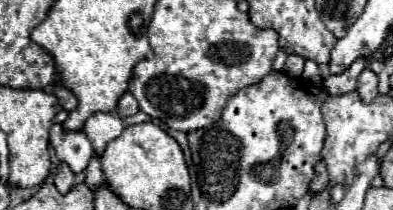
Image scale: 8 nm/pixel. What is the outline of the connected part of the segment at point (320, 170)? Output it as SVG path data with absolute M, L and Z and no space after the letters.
M320 159L320 161L316 163L316 167L314 167L314 179L312 179L310 191L312 191L312 193L318 193L318 191L322 191L326 185L328 185L328 167L326 167L326 163Z

